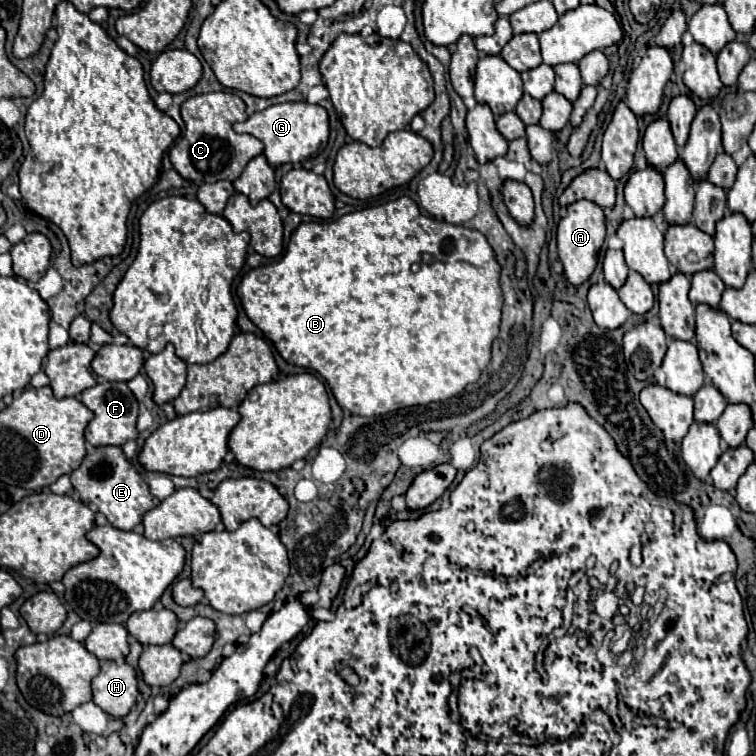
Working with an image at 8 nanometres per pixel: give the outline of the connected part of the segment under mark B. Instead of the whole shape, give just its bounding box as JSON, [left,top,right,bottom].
[237,197,503,417]

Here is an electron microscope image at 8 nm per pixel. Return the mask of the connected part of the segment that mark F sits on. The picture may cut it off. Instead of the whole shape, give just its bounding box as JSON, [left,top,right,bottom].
[81,381,139,447]

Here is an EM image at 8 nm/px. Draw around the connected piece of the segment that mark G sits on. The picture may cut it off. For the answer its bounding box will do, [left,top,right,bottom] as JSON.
[233,101,329,167]

